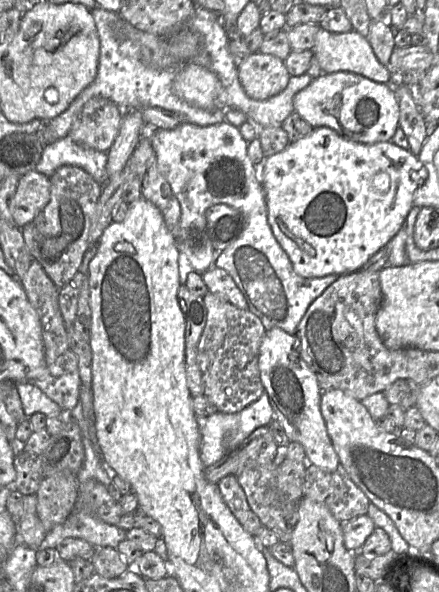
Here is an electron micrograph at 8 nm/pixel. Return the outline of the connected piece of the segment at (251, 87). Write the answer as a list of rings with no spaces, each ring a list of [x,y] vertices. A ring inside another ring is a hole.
[[[259,52],[238,60],[238,77],[248,97],[266,100],[285,89],[290,75],[283,60]]]

